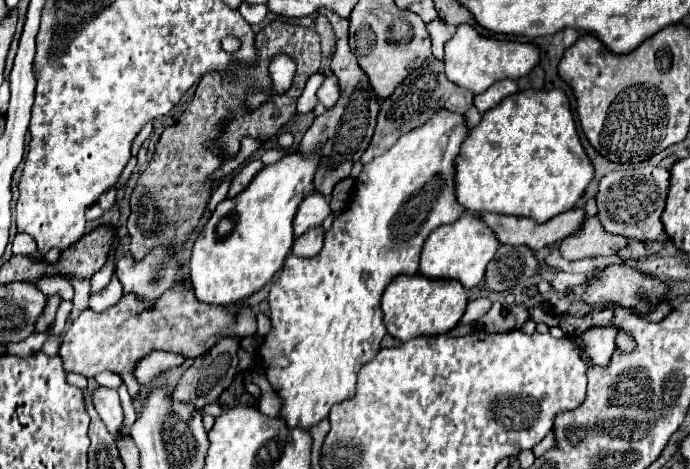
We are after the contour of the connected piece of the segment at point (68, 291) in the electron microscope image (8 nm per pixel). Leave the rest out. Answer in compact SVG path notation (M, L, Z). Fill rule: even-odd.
M47 276L37 282L37 288L45 296L59 296L61 300L73 300L73 286L63 276Z

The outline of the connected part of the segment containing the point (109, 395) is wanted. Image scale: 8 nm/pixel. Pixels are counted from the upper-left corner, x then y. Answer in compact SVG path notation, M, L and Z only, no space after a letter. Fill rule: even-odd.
M97 388L91 398L93 398L95 410L99 412L99 416L105 422L107 430L113 436L121 436L123 430L125 430L125 414L123 414L121 400L117 396L117 390L113 390L113 388Z

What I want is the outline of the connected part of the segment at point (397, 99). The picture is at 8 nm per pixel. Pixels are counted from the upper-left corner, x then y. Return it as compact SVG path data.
M435 58L425 60L423 66L417 68L415 72L411 72L411 76L407 76L407 80L395 90L395 94L381 104L375 136L373 136L369 148L365 150L365 154L361 156L361 162L367 164L371 158L389 150L399 140L399 136L403 136L405 132L425 124L437 110L449 110L449 112L465 114L471 104L473 104L473 94L463 94L463 88L451 84L445 78L441 60L435 60Z

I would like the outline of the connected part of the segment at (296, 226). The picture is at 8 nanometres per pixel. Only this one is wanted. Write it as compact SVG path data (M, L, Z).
M317 192L307 196L299 208L297 208L297 214L295 214L295 222L293 222L293 232L295 232L295 238L299 238L303 232L307 232L311 226L319 226L323 224L323 220L329 216L331 208L329 208L329 202L325 196L319 196Z

